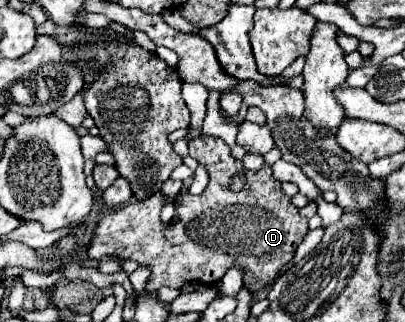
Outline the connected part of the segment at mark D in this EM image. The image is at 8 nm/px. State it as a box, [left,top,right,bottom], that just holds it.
[88,136,308,292]

